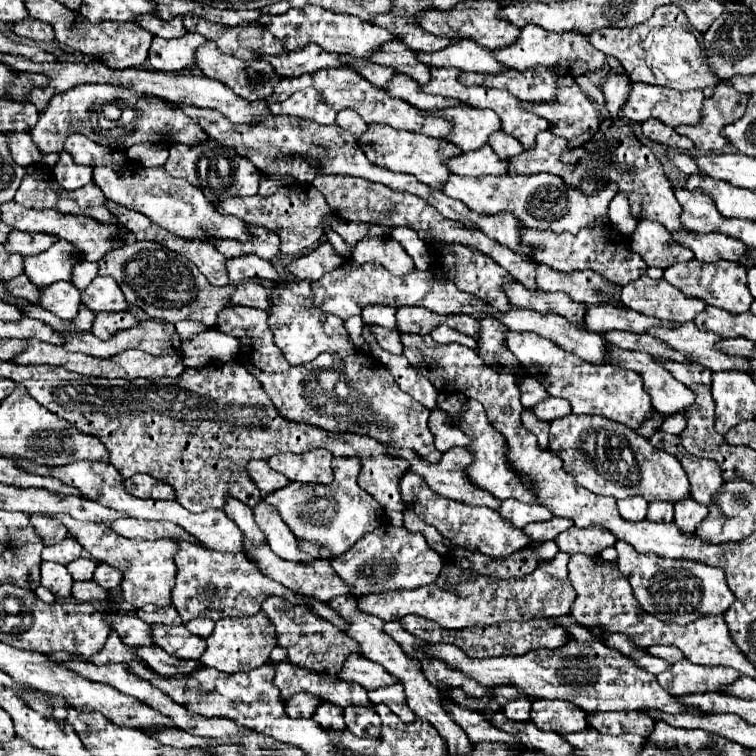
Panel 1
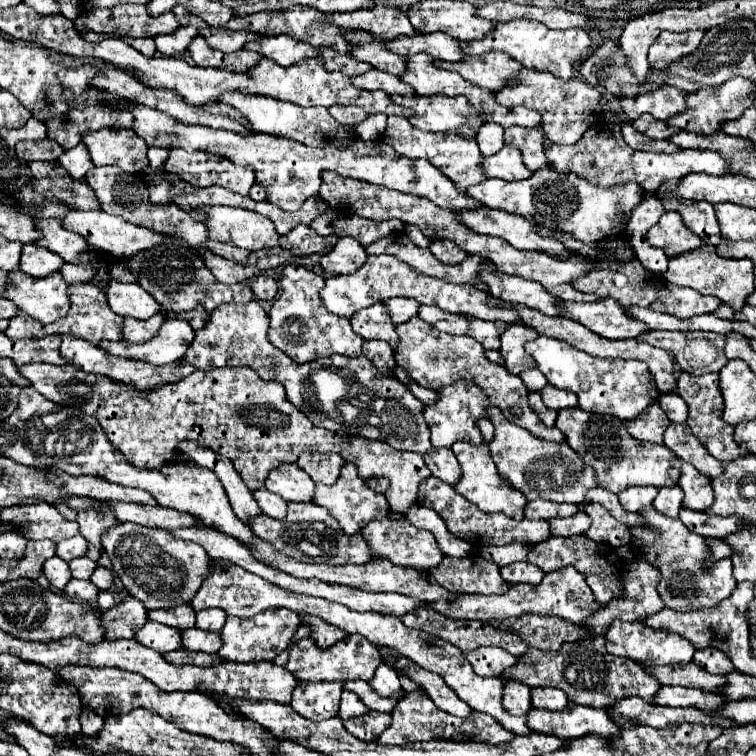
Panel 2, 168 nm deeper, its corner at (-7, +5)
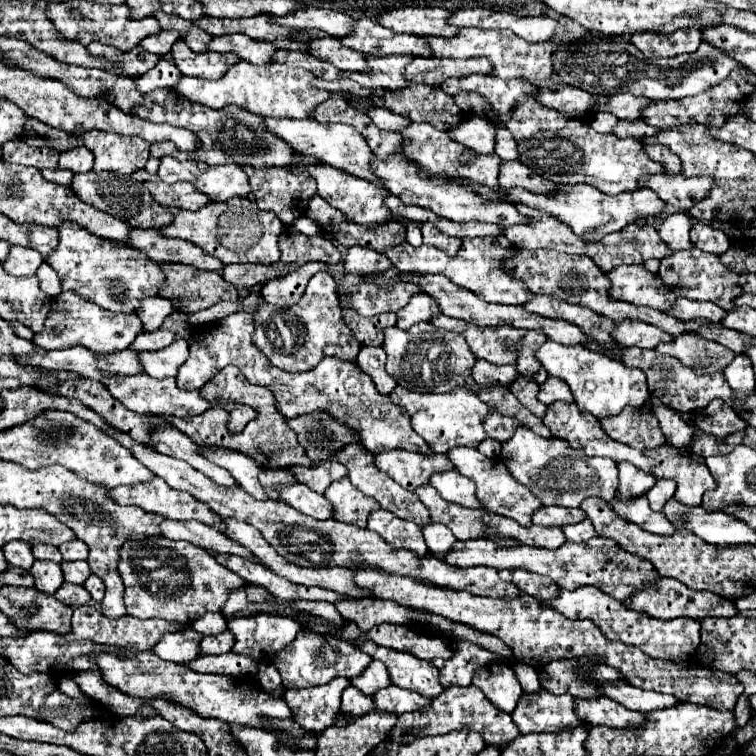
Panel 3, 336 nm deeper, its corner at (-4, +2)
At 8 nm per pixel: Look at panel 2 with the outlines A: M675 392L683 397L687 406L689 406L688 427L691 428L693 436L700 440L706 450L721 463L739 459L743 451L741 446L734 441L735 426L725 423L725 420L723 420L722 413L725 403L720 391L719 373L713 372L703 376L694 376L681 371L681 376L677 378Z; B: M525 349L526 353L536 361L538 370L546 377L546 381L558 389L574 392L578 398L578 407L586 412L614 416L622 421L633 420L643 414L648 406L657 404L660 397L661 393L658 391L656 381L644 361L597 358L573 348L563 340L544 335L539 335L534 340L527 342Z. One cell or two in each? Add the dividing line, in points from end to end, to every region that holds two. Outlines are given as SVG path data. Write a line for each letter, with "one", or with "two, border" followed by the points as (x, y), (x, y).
A: one
B: one

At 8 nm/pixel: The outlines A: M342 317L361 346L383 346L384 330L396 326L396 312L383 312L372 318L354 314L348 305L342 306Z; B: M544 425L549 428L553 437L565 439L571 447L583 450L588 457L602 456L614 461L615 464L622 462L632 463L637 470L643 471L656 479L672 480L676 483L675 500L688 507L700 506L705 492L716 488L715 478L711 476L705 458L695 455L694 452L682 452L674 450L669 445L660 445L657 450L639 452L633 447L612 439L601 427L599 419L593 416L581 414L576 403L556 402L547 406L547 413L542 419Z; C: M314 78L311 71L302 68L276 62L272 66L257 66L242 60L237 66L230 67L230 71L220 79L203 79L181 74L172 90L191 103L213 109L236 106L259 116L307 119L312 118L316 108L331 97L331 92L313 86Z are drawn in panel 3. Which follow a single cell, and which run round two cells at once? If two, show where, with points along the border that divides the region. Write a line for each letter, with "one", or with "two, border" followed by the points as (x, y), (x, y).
A: one
B: two, border (644, 454), (655, 459), (655, 465), (652, 469), (653, 475)
C: one

